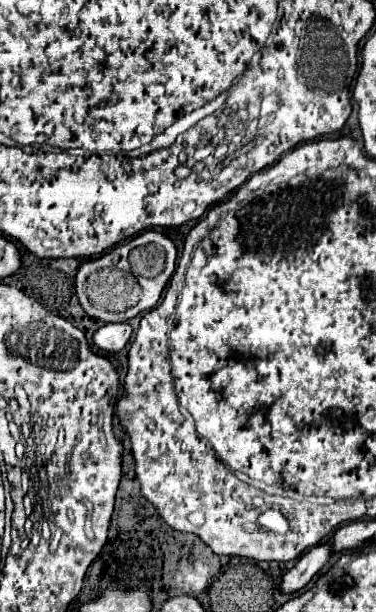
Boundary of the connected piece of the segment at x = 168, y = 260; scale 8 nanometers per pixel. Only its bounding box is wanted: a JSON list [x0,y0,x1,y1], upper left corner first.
[76,230,178,322]

